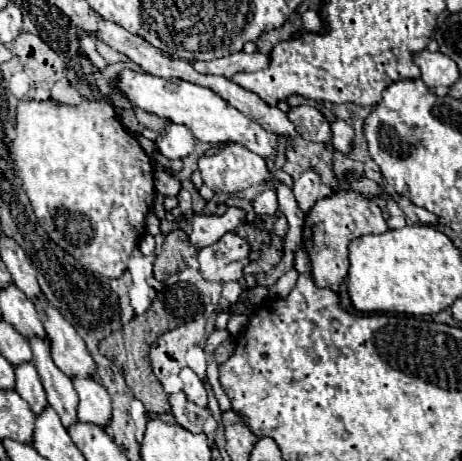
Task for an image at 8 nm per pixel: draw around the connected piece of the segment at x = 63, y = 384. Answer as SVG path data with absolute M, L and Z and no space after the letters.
M29 337L33 351L33 365L39 371L41 383L47 393L47 403L57 411L61 423L69 427L77 419L77 391L73 389L71 379L53 363L49 355L49 345L39 337Z

